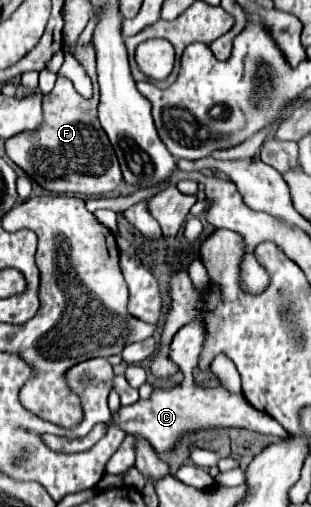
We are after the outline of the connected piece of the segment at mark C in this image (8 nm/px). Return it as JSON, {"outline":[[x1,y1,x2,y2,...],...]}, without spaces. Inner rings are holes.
{"outline":[[185,379,181,385,171,389,155,389,147,401,139,399,129,407,121,407,117,413,113,413,111,423,115,423,125,433,139,433,159,453,173,449,179,435,203,427,245,427,265,435,277,435,283,439,287,437,287,431,273,417,251,407,243,395,229,393,219,383,211,387,195,385,191,379]]}

